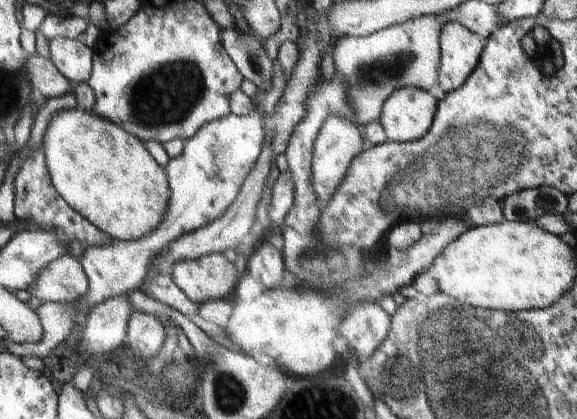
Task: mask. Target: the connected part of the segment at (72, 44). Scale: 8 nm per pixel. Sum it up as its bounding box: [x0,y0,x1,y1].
[48,38,93,85]

